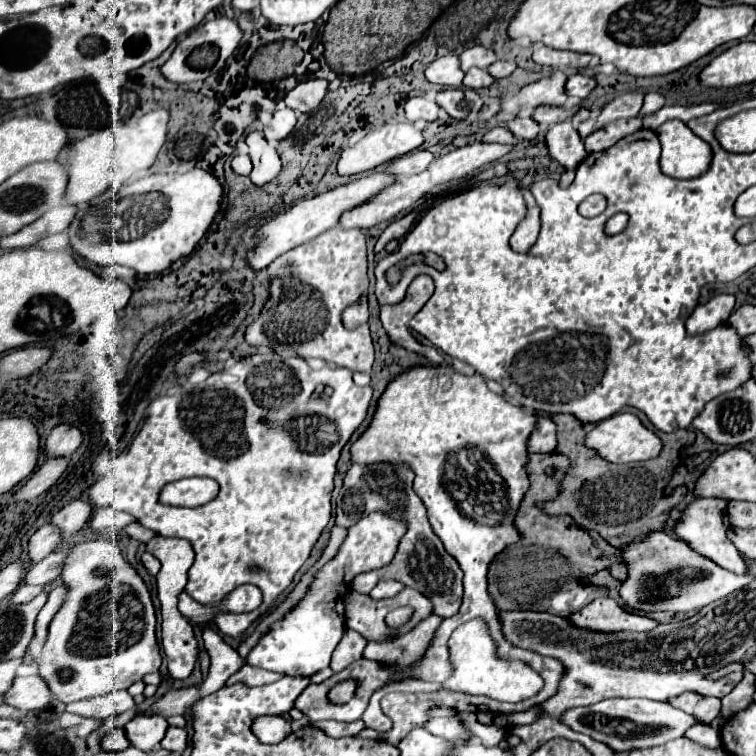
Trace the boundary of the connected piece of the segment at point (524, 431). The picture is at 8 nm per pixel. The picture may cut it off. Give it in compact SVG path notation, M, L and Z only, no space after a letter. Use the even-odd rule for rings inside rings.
M413 365L407 371L399 373L383 391L383 395L377 401L373 419L369 423L369 427L363 431L363 435L359 435L359 439L351 445L351 463L361 463L361 465L371 465L371 463L391 463L391 465L407 465L413 473L415 473L415 481L413 481L413 491L421 497L425 509L427 509L427 517L429 523L435 531L435 535L443 541L445 551L455 557L455 561L459 563L461 571L463 571L463 605L459 609L459 613L451 619L445 619L435 635L433 641L429 643L427 651L423 653L423 657L419 657L411 667L409 667L409 675L397 673L395 669L387 669L377 661L369 661L369 659L359 659L355 663L351 663L347 669L343 669L341 673L335 673L333 677L329 677L323 683L311 683L295 701L295 707L309 719L309 723L317 723L317 721L325 721L325 719L335 719L335 721L357 721L363 711L367 709L369 697L379 689L385 687L389 683L395 681L405 681L405 679L423 679L423 681L437 681L443 683L447 679L447 639L451 637L451 633L465 621L471 619L485 619L487 627L489 627L489 635L495 637L495 645L497 645L497 653L503 655L505 659L521 659L523 663L531 665L531 669L539 671L539 675L543 677L545 685L543 689L535 695L529 697L527 701L521 703L499 703L487 697L473 697L473 695L457 695L457 693L447 693L441 691L439 695L434 693L418 693L418 694L402 694L390 693L381 700L381 709L392 721L393 727L390 731L384 734L383 739L387 739L389 743L397 745L399 739L403 739L403 735L407 735L411 729L421 727L425 721L429 721L427 711L439 703L445 707L453 707L457 711L479 711L479 709L487 709L493 713L511 713L511 711L525 711L545 699L549 699L555 689L557 683L563 675L563 667L559 667L559 661L551 659L551 657L543 657L543 655L535 655L531 651L519 651L513 649L507 639L503 639L503 635L499 633L499 619L497 619L497 609L493 599L487 593L487 567L491 563L491 559L503 551L507 545L519 541L519 533L513 527L513 517L515 511L529 487L527 483L527 475L523 471L525 463L527 463L527 435L531 433L531 427L535 425L535 417L523 413L519 407L511 405L509 401L505 401L501 395L491 393L487 385L485 385L485 378L481 373L475 374L473 377L455 371L453 367L445 367L445 365ZM349 677L357 677L363 683L363 691L359 691L359 701L355 701L355 705L343 705L343 707L335 707L327 701L327 691L329 687L333 687L339 679L349 679Z

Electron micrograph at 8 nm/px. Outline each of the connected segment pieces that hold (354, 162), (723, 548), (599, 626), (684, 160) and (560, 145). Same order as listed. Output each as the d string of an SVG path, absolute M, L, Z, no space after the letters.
M411 123L383 125L341 153L339 175L355 175L375 169L391 159L415 151L423 143L423 133Z
M697 499L683 509L679 523L675 523L675 527L673 527L673 533L677 539L685 541L695 553L711 559L719 567L733 571L733 573L743 573L743 571L747 571L747 565L745 565L743 557L739 555L739 551L735 549L735 545L727 539L727 535L725 535L727 525L729 525L727 503L723 503L721 499Z
M609 597L597 598L586 605L575 615L569 615L571 621L579 623L579 627L594 631L619 631L619 629L633 629L633 631L647 631L657 623L647 617L633 615L625 611L619 603Z
M669 120L657 129L661 141L659 167L669 177L691 179L707 171L711 163L711 147L695 137L680 120Z
M571 121L553 125L545 137L545 143L551 159L559 161L567 170L575 170L581 159L587 157L587 153L583 151L583 139L579 137Z

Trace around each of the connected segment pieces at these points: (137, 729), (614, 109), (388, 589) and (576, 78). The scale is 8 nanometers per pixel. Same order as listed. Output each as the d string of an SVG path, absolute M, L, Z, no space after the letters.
M139 713L125 725L125 733L131 745L143 751L149 751L151 747L159 745L165 731L167 731L167 721L163 715L157 713L145 713L145 715Z
M625 93L625 95L619 95L615 97L611 103L607 103L599 115L599 119L595 121L595 129L599 127L605 127L607 123L611 121L617 121L617 119L623 119L623 117L637 117L641 107L643 107L643 93Z
M381 581L381 583L377 583L377 585L373 587L371 597L373 597L373 599L387 599L387 597L397 595L401 589L403 589L403 585L401 585L399 581Z
M571 75L567 81L567 95L587 99L595 87L597 87L595 79L585 77L585 75Z

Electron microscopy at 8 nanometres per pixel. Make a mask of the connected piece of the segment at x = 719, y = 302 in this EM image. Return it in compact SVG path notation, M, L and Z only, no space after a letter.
M717 294L707 303L699 305L693 315L687 319L687 331L691 335L713 329L721 323L727 323L735 305L735 297L730 294Z

